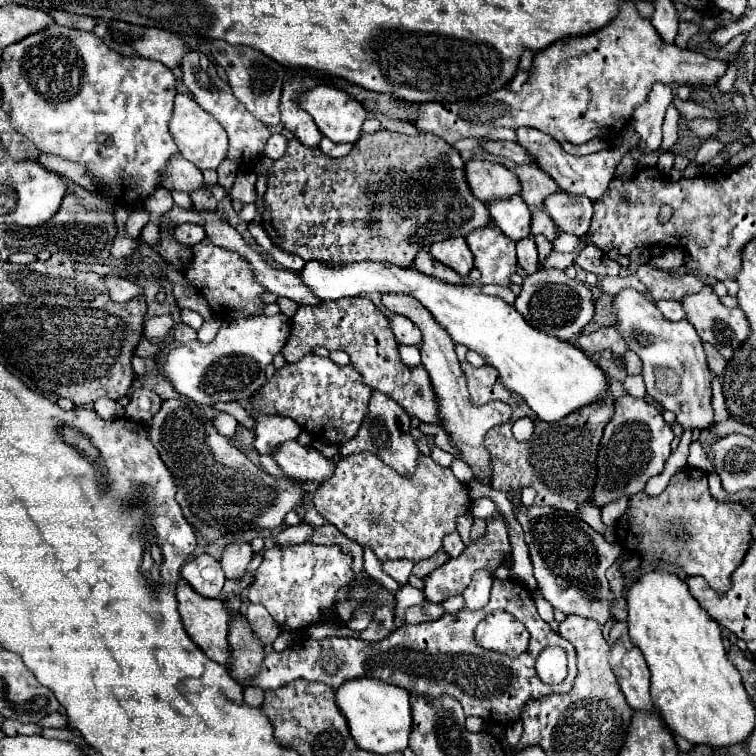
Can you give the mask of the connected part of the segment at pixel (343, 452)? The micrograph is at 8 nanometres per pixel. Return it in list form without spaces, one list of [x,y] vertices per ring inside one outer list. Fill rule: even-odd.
[[[374,390],[370,396],[366,416],[364,416],[356,436],[338,446],[340,456],[348,456],[348,454],[356,454],[356,452],[372,452],[404,476],[410,476],[416,468],[420,452],[414,444],[414,438],[410,436],[410,416],[404,412],[404,408],[398,402],[394,402],[390,396],[386,396],[378,390]]]

